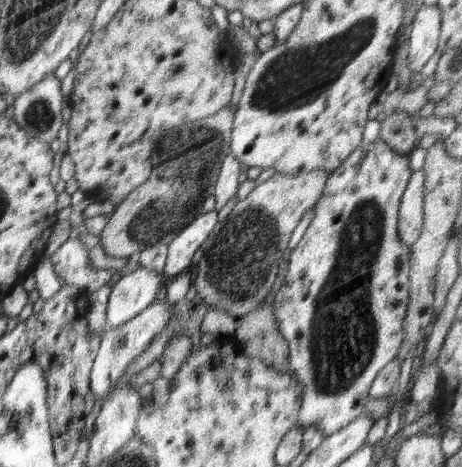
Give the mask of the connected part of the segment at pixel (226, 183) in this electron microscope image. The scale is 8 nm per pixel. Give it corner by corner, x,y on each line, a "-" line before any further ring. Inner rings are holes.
228,152
224,162
222,162
221,170
218,173
216,187
215,187
215,210
219,213
224,206
236,196
239,188
238,178
240,175
240,162
232,154

